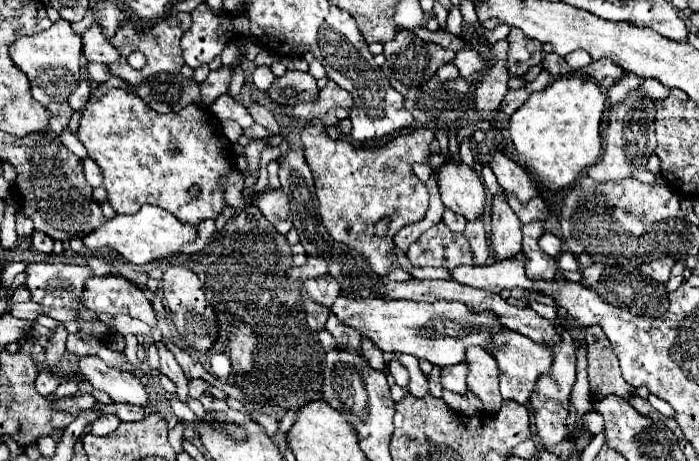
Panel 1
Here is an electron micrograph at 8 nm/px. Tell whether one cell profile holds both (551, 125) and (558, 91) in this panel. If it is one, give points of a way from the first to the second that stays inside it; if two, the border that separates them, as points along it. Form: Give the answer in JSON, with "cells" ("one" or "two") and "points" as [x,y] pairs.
{"cells":"one","points":[[552,107]]}

